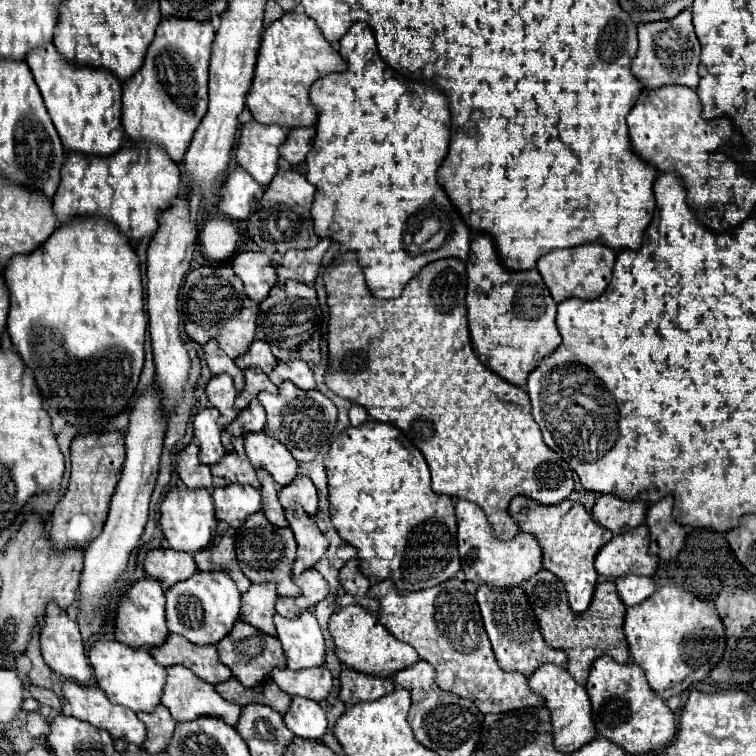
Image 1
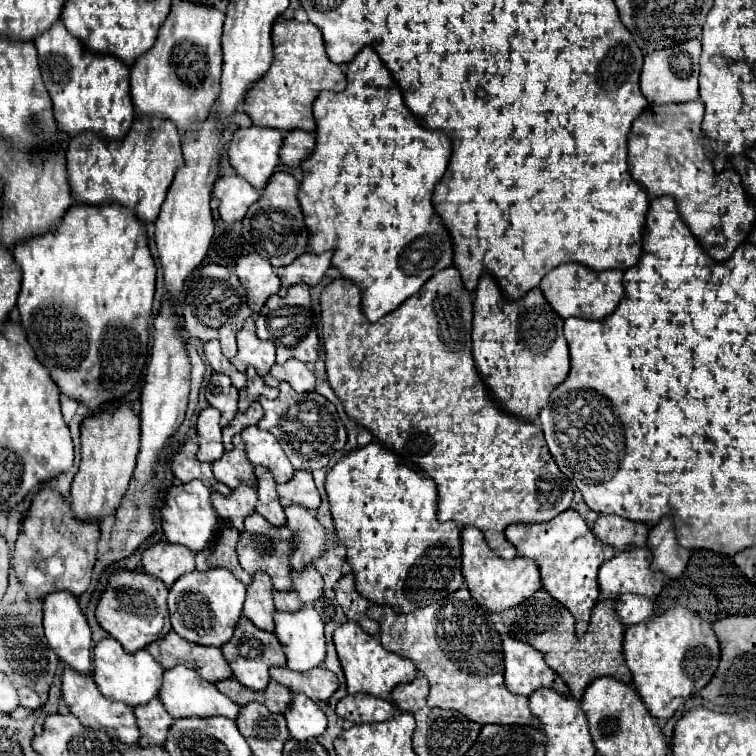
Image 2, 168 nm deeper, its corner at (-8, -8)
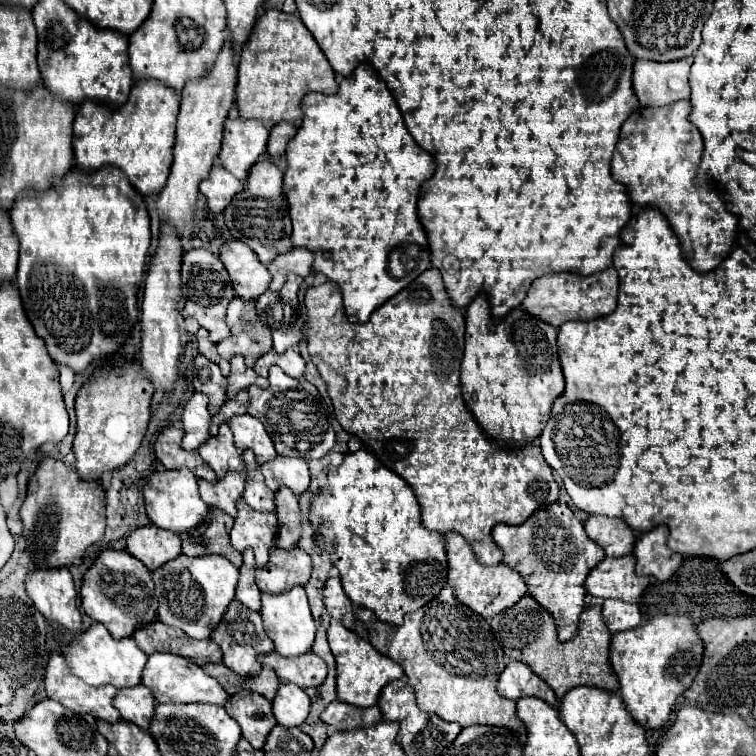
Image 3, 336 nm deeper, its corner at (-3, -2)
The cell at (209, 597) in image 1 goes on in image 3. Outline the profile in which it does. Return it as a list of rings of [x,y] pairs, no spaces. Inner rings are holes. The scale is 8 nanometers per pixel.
[[[222,555],[206,557],[176,557],[170,565],[152,573],[156,597],[160,601],[158,619],[170,627],[182,629],[192,639],[208,639],[214,627],[222,621],[230,601],[236,597],[238,569]]]

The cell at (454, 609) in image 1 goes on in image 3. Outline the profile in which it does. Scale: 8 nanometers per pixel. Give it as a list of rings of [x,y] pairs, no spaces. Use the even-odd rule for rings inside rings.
[[[450,585],[418,611],[406,613],[400,627],[380,621],[374,611],[366,607],[358,607],[356,617],[368,627],[370,643],[404,667],[410,685],[416,689],[416,701],[422,711],[438,713],[444,721],[456,721],[462,727],[478,723],[526,733],[526,727],[516,715],[516,703],[496,691],[498,677],[506,663],[490,623],[460,603]]]

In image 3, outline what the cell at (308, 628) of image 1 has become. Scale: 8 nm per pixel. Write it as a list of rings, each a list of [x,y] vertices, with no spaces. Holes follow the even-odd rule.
[[[294,587],[282,595],[272,595],[272,593],[262,593],[262,611],[264,619],[264,629],[268,637],[276,645],[276,653],[284,657],[300,657],[308,651],[312,651],[314,639],[316,639],[316,623],[310,613],[310,605],[304,593],[304,587]]]

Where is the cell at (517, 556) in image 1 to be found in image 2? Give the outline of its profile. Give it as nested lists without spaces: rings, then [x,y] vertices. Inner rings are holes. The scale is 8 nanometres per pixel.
[[[475,527],[461,529],[461,571],[471,597],[489,613],[511,609],[541,589],[539,567],[535,561],[523,557],[515,557],[511,561],[499,559],[499,555],[495,555],[485,543],[483,533]]]

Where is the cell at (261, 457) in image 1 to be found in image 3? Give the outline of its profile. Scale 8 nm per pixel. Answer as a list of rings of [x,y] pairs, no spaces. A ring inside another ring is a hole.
[[[248,413],[246,415],[236,415],[228,421],[232,433],[234,433],[234,445],[240,449],[240,451],[246,451],[246,449],[252,449],[254,455],[256,455],[256,461],[258,465],[262,463],[268,463],[272,459],[276,459],[276,449],[274,449],[274,443],[270,439],[270,435],[266,433],[264,425],[250,417]]]

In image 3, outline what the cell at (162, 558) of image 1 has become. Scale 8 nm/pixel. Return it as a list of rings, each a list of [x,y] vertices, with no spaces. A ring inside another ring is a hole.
[[[146,525],[128,537],[128,553],[140,559],[150,571],[156,571],[182,553],[182,539],[172,531]]]

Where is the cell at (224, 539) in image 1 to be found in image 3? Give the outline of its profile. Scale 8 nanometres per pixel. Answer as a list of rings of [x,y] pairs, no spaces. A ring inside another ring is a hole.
[[[210,509],[206,521],[194,529],[194,533],[180,535],[182,537],[182,553],[190,557],[204,557],[204,555],[222,555],[228,557],[238,569],[242,567],[242,555],[230,545],[230,529],[232,517],[220,509]]]

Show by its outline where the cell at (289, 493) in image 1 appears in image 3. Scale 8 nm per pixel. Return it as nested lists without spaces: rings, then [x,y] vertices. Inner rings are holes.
[[[278,455],[274,461],[268,461],[260,469],[266,479],[266,485],[272,491],[278,491],[278,487],[288,487],[294,491],[294,495],[302,495],[310,487],[308,463],[302,461],[300,457]]]

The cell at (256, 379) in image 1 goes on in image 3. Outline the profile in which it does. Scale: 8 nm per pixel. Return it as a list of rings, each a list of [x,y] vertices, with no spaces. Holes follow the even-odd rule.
[[[240,355],[232,357],[230,365],[232,365],[232,373],[228,377],[228,399],[234,399],[238,391],[248,389],[252,383],[256,383],[258,375],[244,365],[244,359]]]

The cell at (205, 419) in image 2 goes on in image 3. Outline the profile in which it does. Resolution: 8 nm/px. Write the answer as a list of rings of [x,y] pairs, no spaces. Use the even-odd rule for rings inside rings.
[[[194,393],[182,413],[184,425],[184,441],[182,447],[186,451],[196,451],[210,439],[210,413],[208,413],[208,397],[202,393]]]

